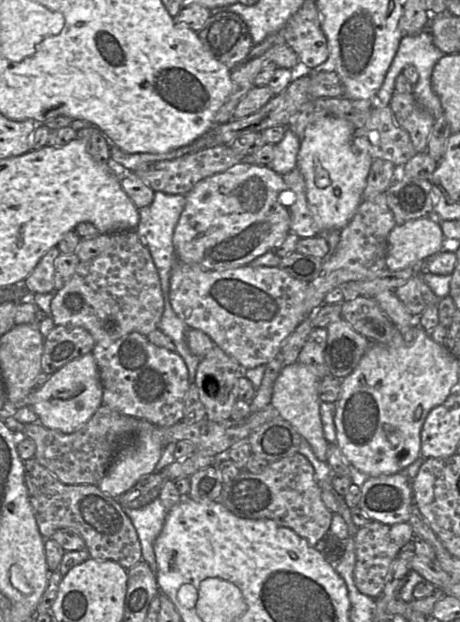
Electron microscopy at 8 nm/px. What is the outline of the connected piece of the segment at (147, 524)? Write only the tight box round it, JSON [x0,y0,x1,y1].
[122,497,168,574]

